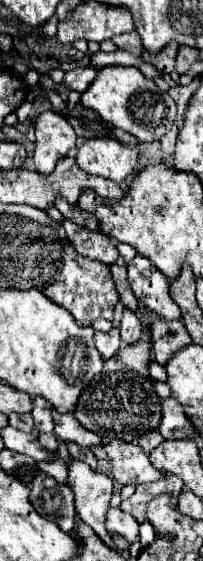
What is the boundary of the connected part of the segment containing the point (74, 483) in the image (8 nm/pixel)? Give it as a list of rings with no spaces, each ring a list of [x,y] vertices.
[[[71,460],[67,486],[75,494],[75,508],[79,518],[93,528],[93,532],[105,542],[113,544],[105,530],[105,512],[113,496],[113,480],[105,474],[91,470],[81,460]]]

